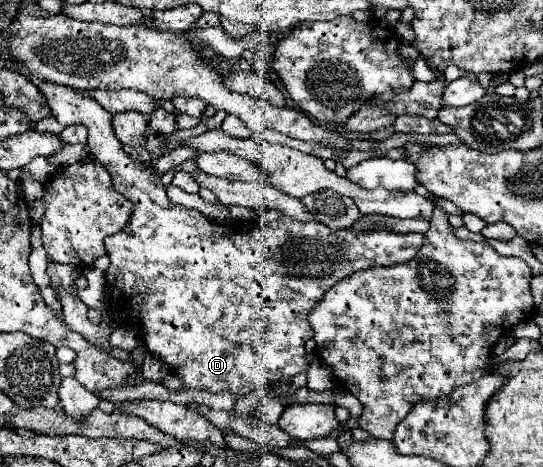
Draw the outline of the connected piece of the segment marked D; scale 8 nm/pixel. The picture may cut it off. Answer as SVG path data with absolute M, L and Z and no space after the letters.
M22 66L16 70L22 70L22 74L42 90L50 104L52 116L62 126L82 124L88 128L88 150L110 172L114 188L134 204L130 220L122 232L104 240L106 254L110 258L104 280L108 290L108 308L114 320L130 320L130 324L140 330L146 350L166 362L184 382L184 388L208 390L214 394L228 390L238 396L232 410L236 415L250 416L278 380L296 376L308 368L304 342L312 338L314 332L310 332L306 312L318 304L326 290L358 270L408 262L422 248L422 234L398 234L388 230L332 230L316 220L302 222L288 216L280 216L274 222L250 224L232 220L216 224L194 208L170 202L160 176L140 162L134 162L124 152L122 142L118 142L110 126L112 116L102 112L94 100L82 96L80 90L38 80Z

